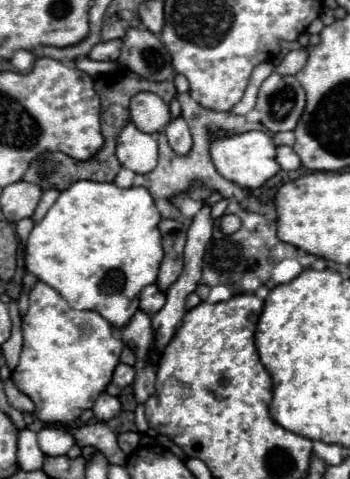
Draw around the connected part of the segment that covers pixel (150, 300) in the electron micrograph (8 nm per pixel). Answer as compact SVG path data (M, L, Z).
M148 285L148 287L142 289L142 293L140 293L140 311L156 313L156 311L162 309L164 303L166 303L166 295L156 285Z

